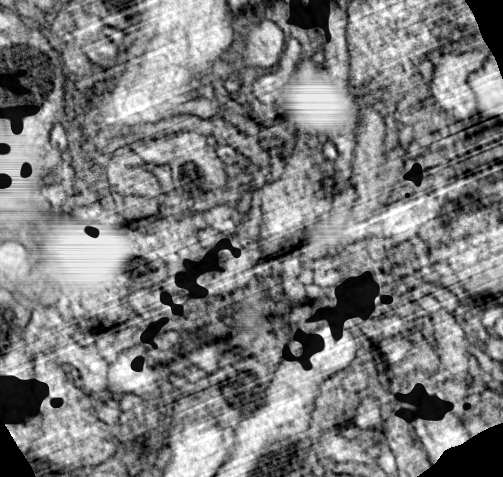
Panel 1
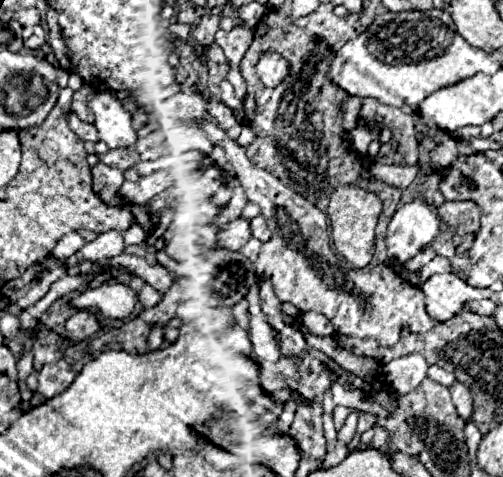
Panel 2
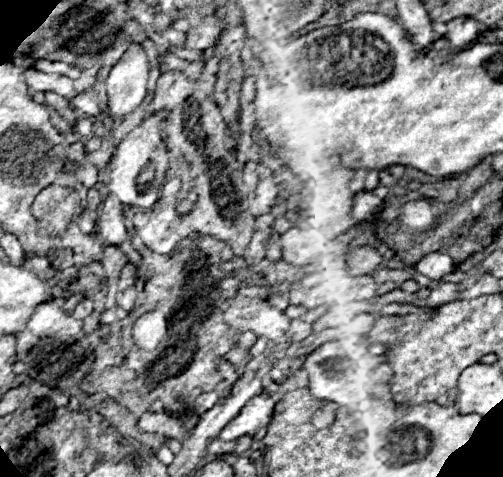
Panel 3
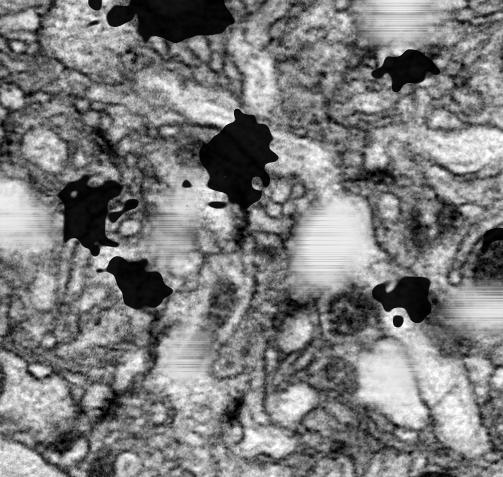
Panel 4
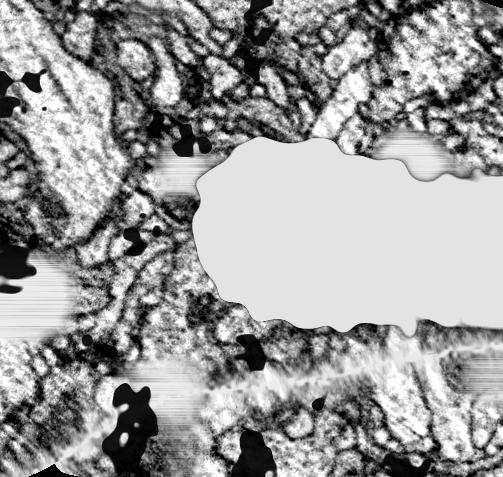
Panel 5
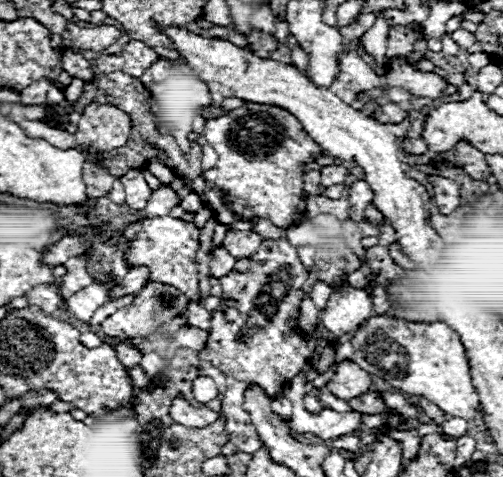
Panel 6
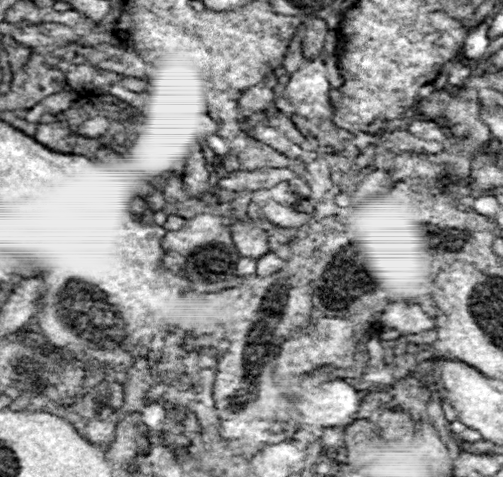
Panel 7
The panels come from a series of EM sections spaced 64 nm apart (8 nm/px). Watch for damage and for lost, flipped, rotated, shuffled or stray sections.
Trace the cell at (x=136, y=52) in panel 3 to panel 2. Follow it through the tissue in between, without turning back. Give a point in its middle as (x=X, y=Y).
(x=445, y=293)

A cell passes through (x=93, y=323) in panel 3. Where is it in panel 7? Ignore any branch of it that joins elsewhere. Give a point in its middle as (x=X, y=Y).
(x=408, y=319)

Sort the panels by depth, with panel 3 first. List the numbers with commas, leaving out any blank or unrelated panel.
3, 7, 2, 5, 1, 4, 6

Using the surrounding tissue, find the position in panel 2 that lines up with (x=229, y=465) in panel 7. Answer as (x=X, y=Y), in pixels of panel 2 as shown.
(x=421, y=350)

